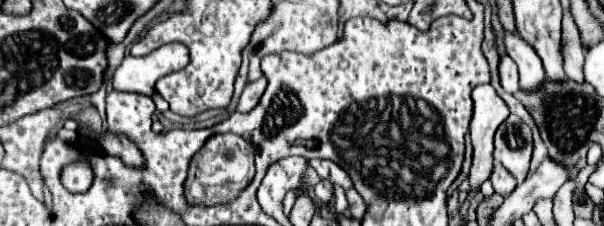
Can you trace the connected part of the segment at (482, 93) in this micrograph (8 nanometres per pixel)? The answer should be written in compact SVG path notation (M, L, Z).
M481 84L473 90L473 120L469 126L473 142L473 166L469 174L471 190L479 186L493 172L493 134L509 116L507 104L497 96L491 84Z

